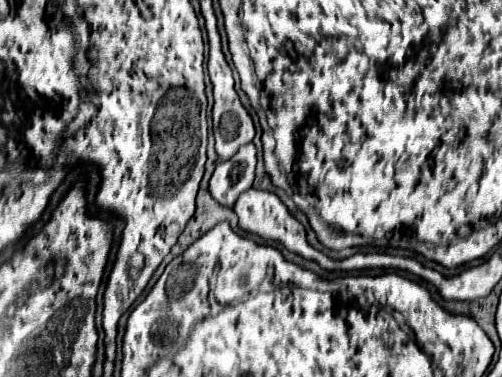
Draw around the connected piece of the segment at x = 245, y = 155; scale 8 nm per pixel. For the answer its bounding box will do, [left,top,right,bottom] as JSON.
[209,143,257,207]

